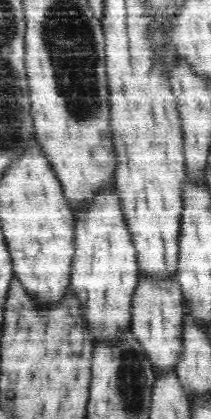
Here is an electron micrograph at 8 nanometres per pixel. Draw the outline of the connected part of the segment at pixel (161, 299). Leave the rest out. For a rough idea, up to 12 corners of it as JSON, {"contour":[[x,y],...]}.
{"contour":[[139,275],[131,330],[155,372],[183,352],[177,278]]}

